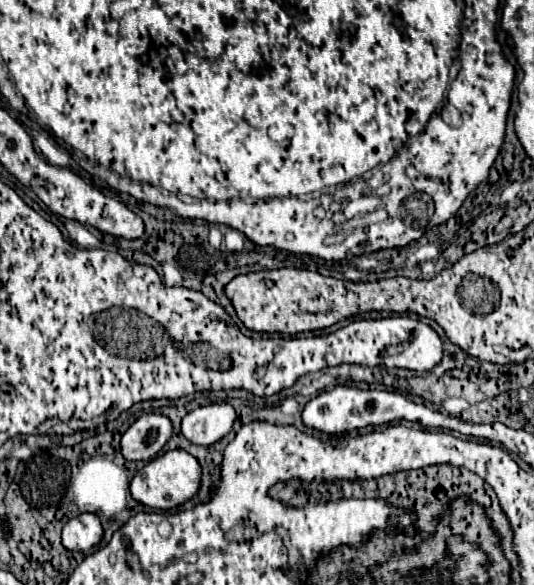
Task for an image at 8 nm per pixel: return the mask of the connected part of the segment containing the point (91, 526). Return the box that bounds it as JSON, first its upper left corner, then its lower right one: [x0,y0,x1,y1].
[62,513,104,551]

